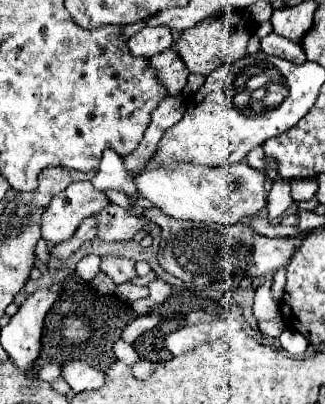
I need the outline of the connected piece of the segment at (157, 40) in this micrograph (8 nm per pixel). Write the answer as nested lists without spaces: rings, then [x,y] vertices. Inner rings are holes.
[[[145,26],[137,34],[133,34],[127,42],[133,56],[151,58],[153,54],[159,54],[167,48],[171,48],[171,30],[167,26]]]

